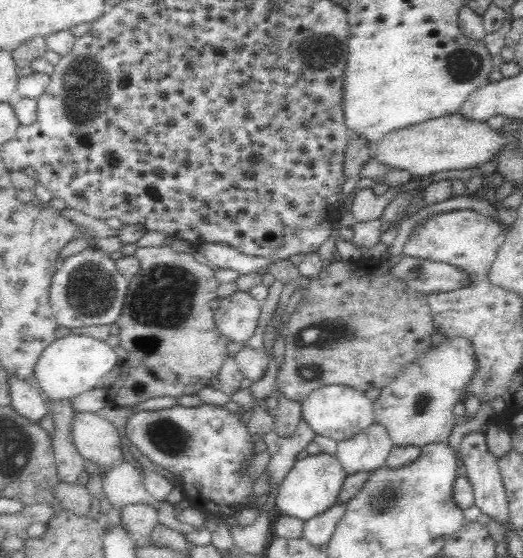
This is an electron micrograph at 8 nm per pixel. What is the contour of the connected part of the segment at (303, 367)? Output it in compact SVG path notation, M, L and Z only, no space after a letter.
M402 256L382 257L382 258L364 258L361 257L356 261L342 261L335 259L324 265L321 269L318 278L312 279L308 286L303 291L303 297L295 306L294 312L290 314L288 319L287 332L285 334L285 353L284 362L279 366L277 371L277 379L275 386L280 389L280 393L286 394L286 398L292 401L304 401L314 390L323 388L331 384L340 384L346 387L354 388L358 391L367 391L372 388L382 389L386 384L390 384L390 380L394 380L400 372L400 368L404 364L414 362L418 356L422 356L428 348L430 348L432 334L435 331L433 327L433 316L430 305L427 301L427 295L423 292L418 292L409 286L406 286L399 278L394 278L389 273L389 268L394 266Z

